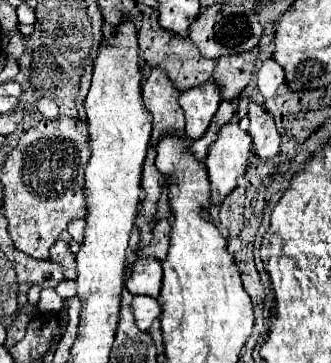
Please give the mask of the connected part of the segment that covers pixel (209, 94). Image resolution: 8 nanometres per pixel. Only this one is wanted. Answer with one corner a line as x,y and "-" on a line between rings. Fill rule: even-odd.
212,80
180,94
180,106
186,116
186,136
190,140
198,140
200,136
206,134
218,110
218,104
220,104
220,94

